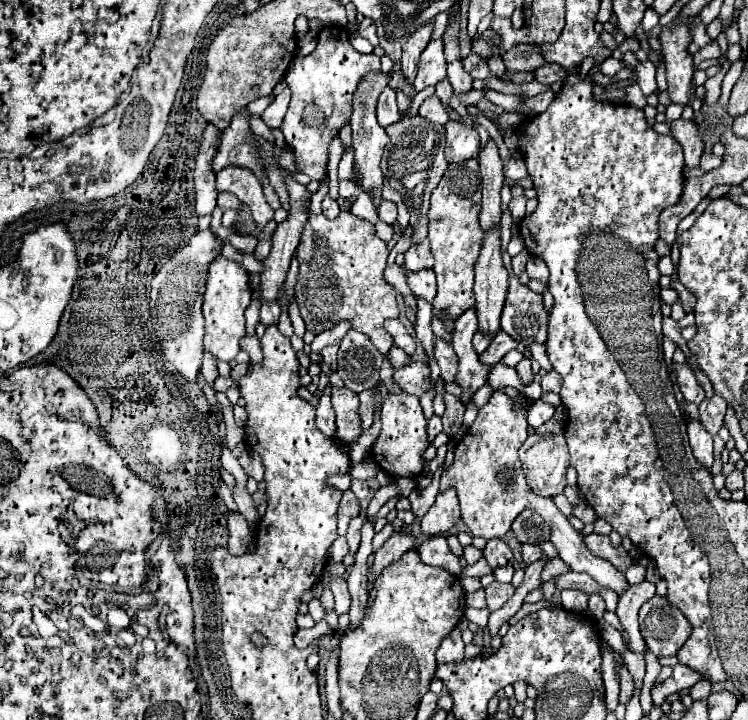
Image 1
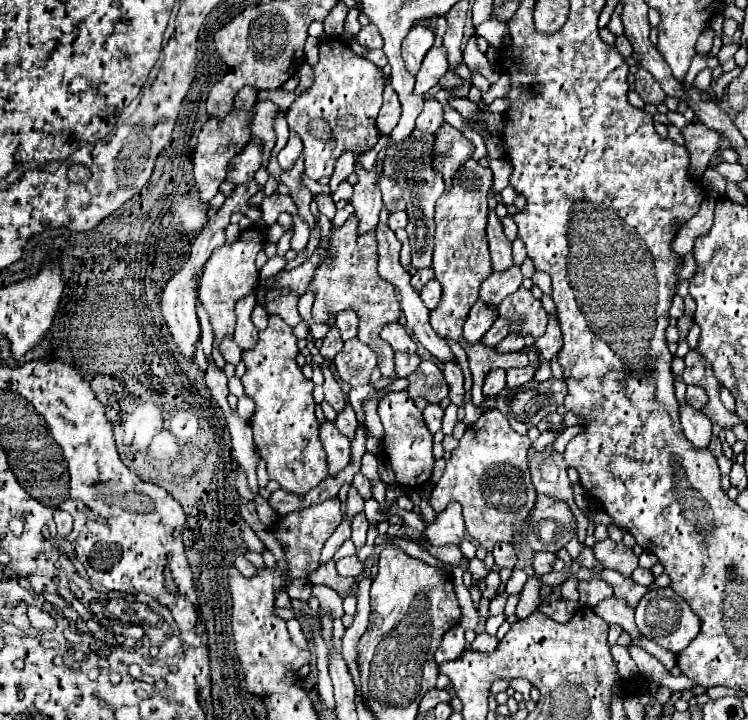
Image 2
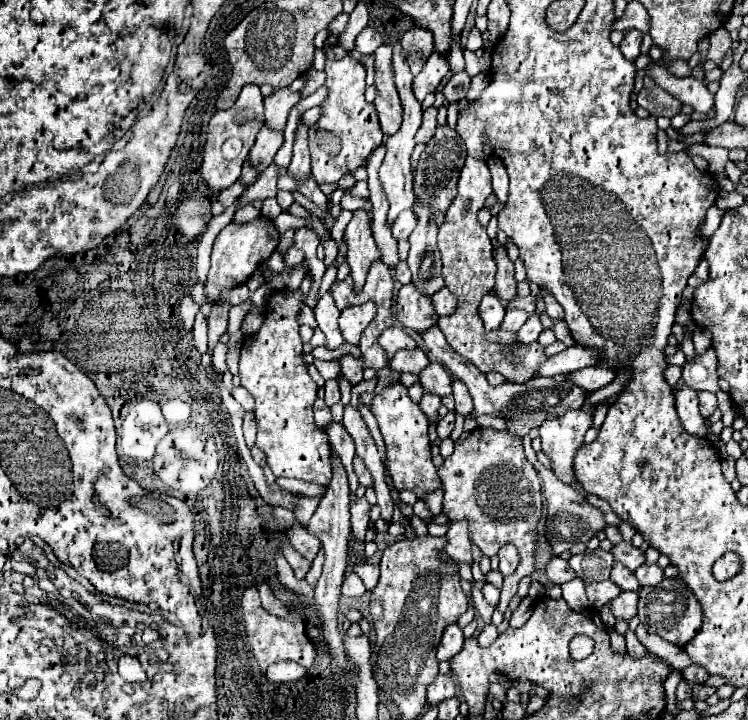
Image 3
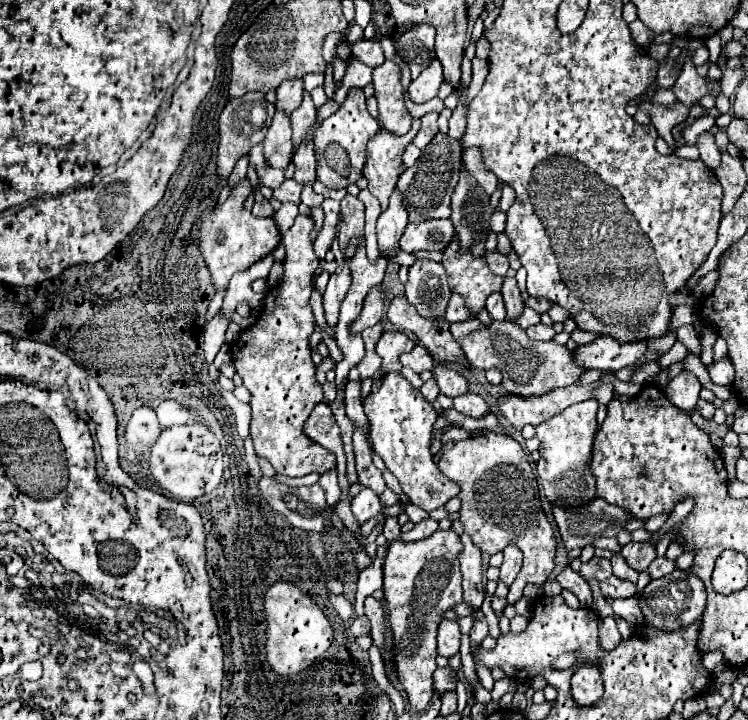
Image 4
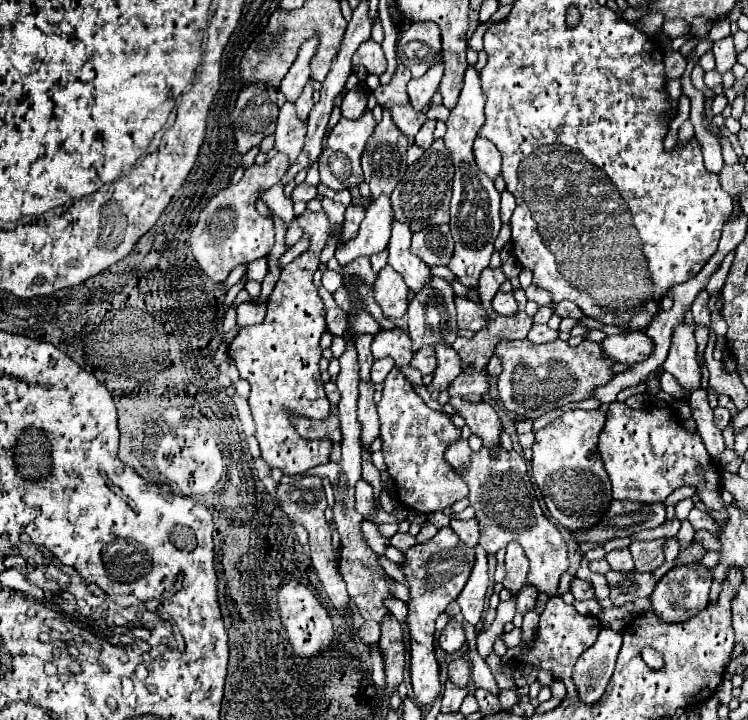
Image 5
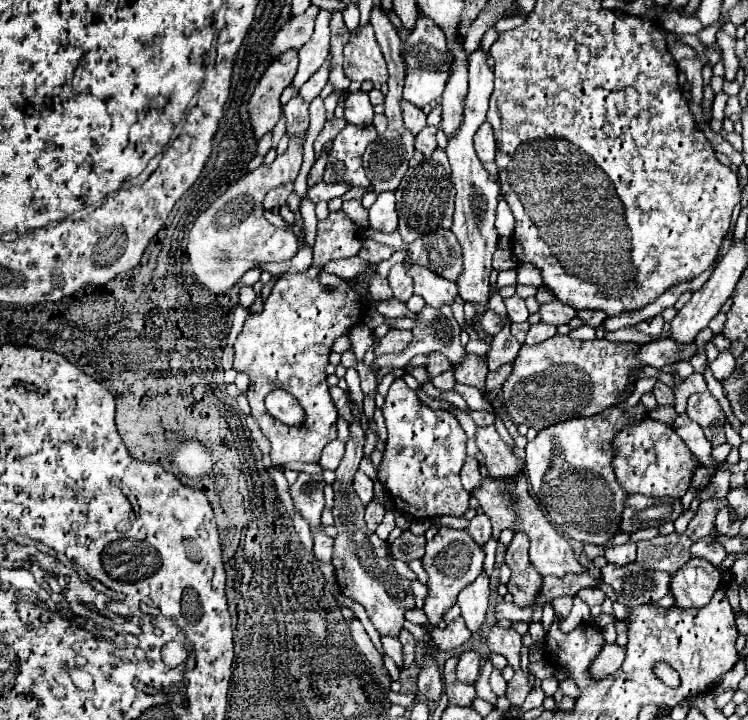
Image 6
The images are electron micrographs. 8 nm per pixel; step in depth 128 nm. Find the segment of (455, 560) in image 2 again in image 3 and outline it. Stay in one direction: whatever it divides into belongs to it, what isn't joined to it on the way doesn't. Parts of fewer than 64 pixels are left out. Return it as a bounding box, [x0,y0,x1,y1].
[471,580,494,624]

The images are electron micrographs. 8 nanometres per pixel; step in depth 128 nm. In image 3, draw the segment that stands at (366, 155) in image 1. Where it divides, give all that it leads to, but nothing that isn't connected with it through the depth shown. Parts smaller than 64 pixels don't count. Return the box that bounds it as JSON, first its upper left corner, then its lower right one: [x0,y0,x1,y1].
[344,208,380,290]

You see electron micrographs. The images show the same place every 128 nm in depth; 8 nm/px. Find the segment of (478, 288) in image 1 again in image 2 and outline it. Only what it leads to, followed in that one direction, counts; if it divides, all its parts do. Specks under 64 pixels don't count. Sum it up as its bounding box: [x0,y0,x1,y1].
[480,266,522,310]

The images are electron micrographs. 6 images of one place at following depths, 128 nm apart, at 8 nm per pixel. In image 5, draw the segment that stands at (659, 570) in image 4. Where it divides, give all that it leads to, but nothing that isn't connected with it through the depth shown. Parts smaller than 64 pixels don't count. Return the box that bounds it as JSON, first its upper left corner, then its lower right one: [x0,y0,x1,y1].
[676,544,704,564]

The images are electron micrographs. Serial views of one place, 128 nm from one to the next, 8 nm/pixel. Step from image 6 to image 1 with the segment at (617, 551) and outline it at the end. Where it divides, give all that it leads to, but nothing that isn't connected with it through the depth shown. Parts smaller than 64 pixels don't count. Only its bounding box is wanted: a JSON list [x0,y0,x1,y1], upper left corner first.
[616,580,656,654]

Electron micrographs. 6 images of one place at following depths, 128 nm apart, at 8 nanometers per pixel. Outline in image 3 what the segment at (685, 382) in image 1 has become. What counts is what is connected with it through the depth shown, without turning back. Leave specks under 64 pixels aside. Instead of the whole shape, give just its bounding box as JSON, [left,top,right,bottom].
[698,392,716,416]

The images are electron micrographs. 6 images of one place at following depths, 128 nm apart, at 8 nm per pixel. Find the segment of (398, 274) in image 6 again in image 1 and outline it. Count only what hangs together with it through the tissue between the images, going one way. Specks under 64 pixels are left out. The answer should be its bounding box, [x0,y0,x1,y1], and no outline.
[312,322,350,352]

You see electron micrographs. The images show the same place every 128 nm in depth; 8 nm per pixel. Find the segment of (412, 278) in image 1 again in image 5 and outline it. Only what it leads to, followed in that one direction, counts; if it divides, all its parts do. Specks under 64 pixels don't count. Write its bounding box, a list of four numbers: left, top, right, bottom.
[456,298,486,332]

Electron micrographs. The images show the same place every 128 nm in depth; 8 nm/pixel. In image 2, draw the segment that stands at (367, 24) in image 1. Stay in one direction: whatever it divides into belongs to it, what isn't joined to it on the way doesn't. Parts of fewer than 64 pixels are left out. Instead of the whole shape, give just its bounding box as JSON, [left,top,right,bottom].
[356,24,382,48]

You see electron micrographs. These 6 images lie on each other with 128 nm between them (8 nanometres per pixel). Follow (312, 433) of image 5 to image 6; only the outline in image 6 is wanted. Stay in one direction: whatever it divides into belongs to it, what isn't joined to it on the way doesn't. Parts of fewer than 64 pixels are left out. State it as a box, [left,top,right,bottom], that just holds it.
[266,390,304,426]

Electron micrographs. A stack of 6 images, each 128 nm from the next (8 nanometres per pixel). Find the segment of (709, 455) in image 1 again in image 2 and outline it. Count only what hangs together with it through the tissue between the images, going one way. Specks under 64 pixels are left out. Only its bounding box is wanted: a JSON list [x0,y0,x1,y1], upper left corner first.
[680,404,712,448]

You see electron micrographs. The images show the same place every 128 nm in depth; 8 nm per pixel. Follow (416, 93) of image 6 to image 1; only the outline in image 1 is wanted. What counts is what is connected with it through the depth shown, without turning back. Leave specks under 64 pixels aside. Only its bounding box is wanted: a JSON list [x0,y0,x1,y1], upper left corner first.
[414,40,446,92]

